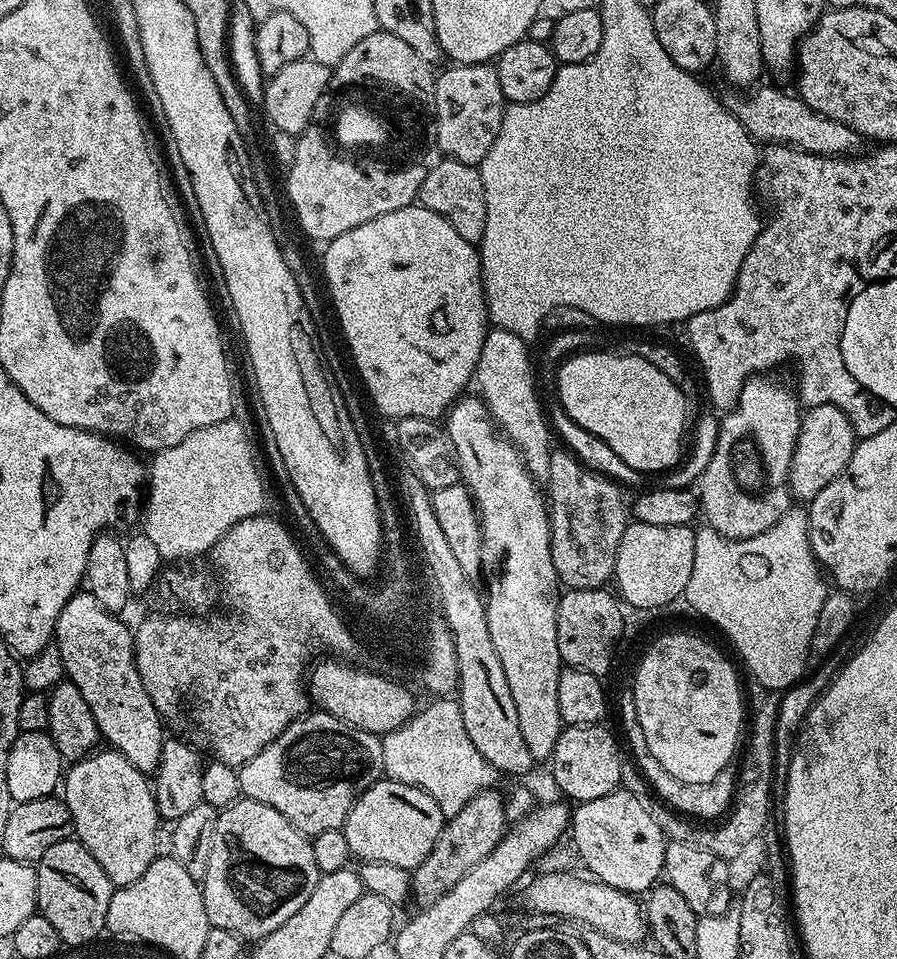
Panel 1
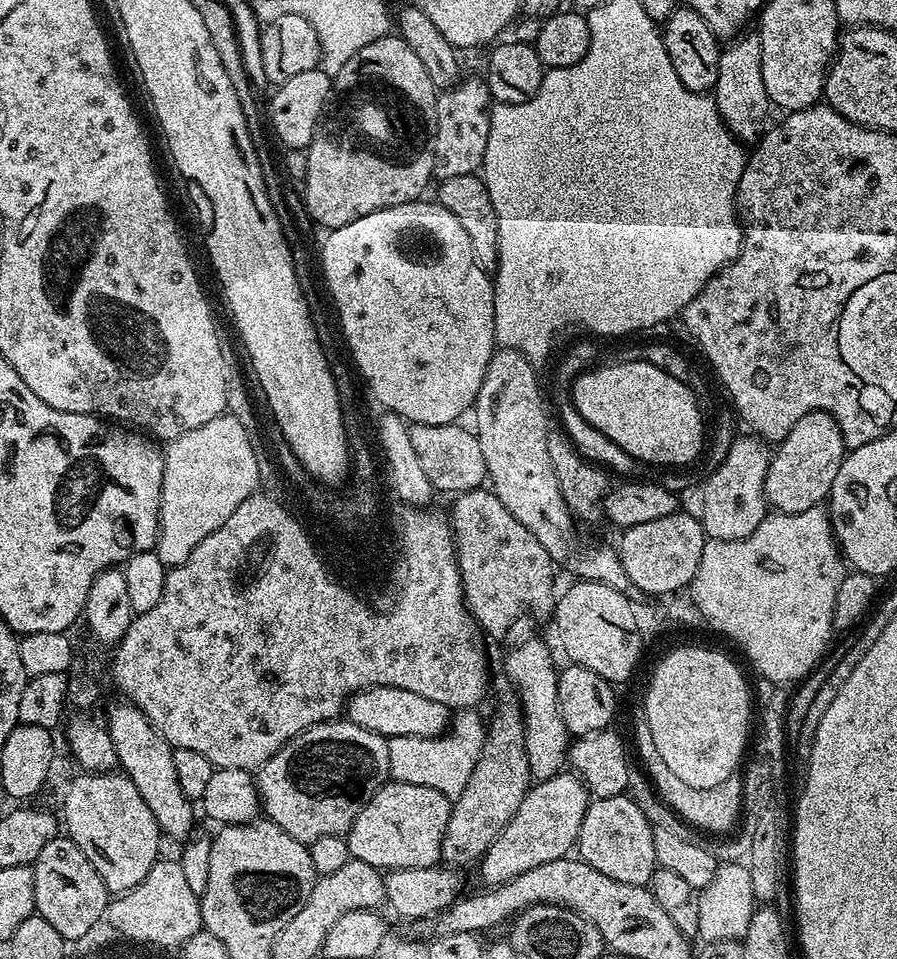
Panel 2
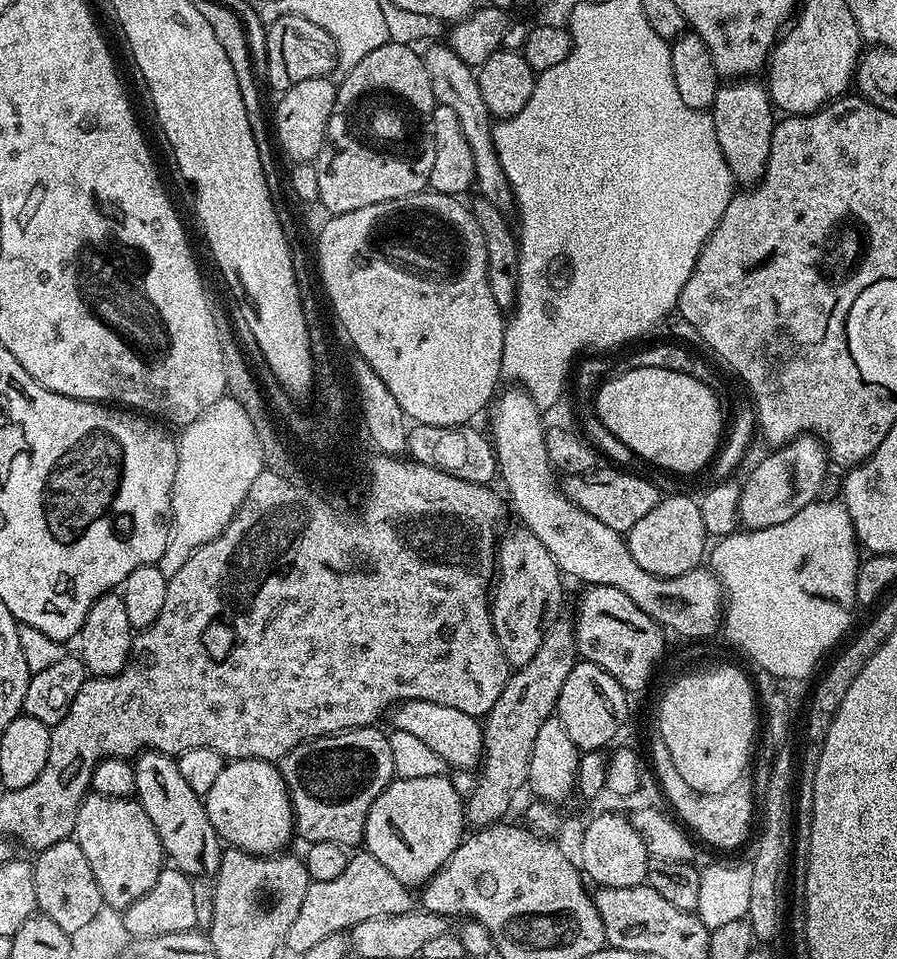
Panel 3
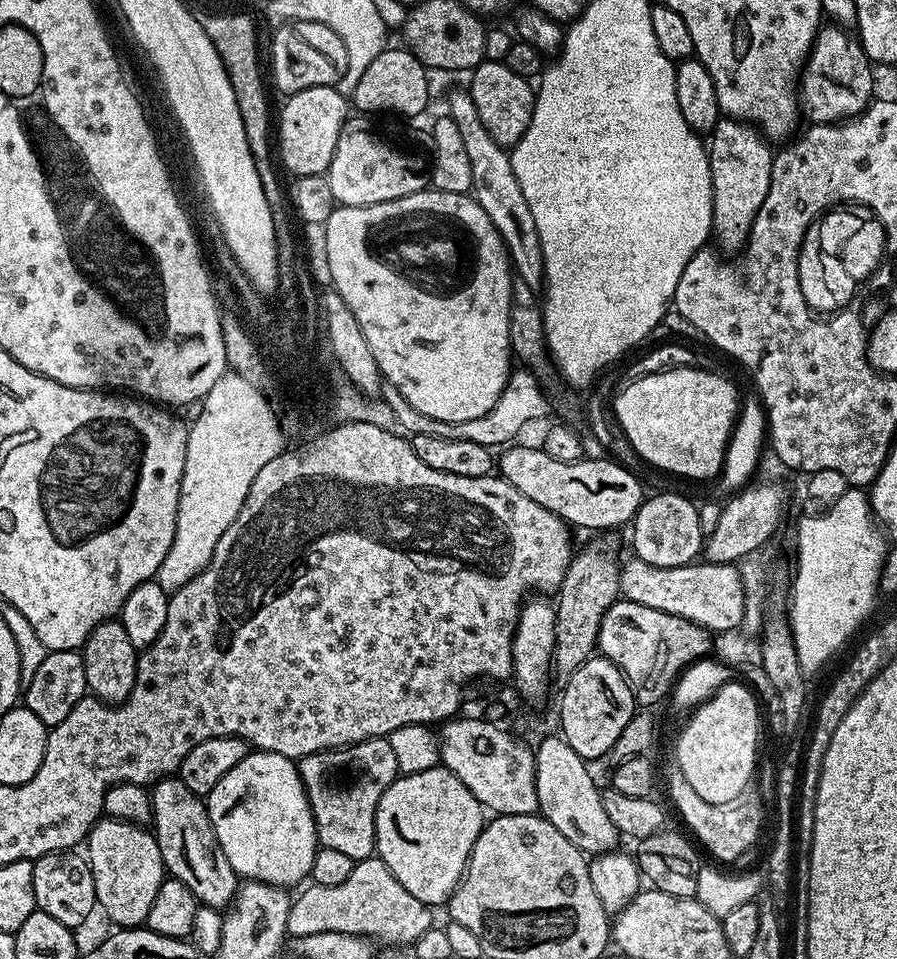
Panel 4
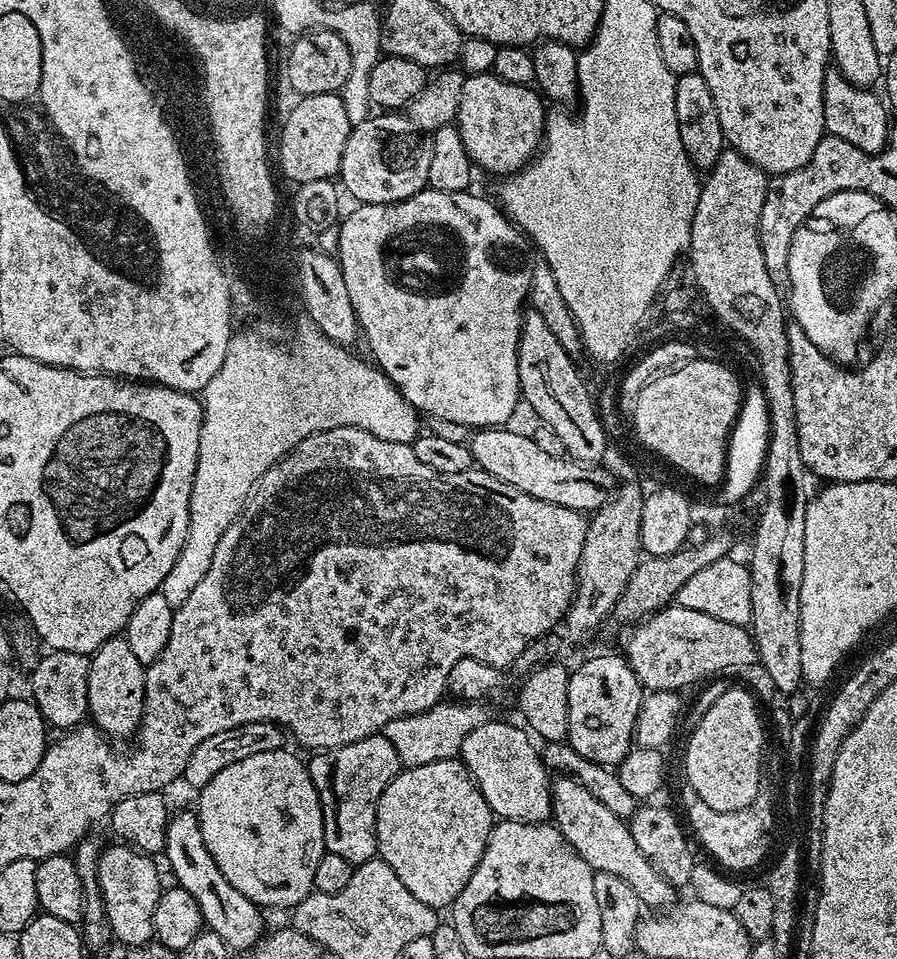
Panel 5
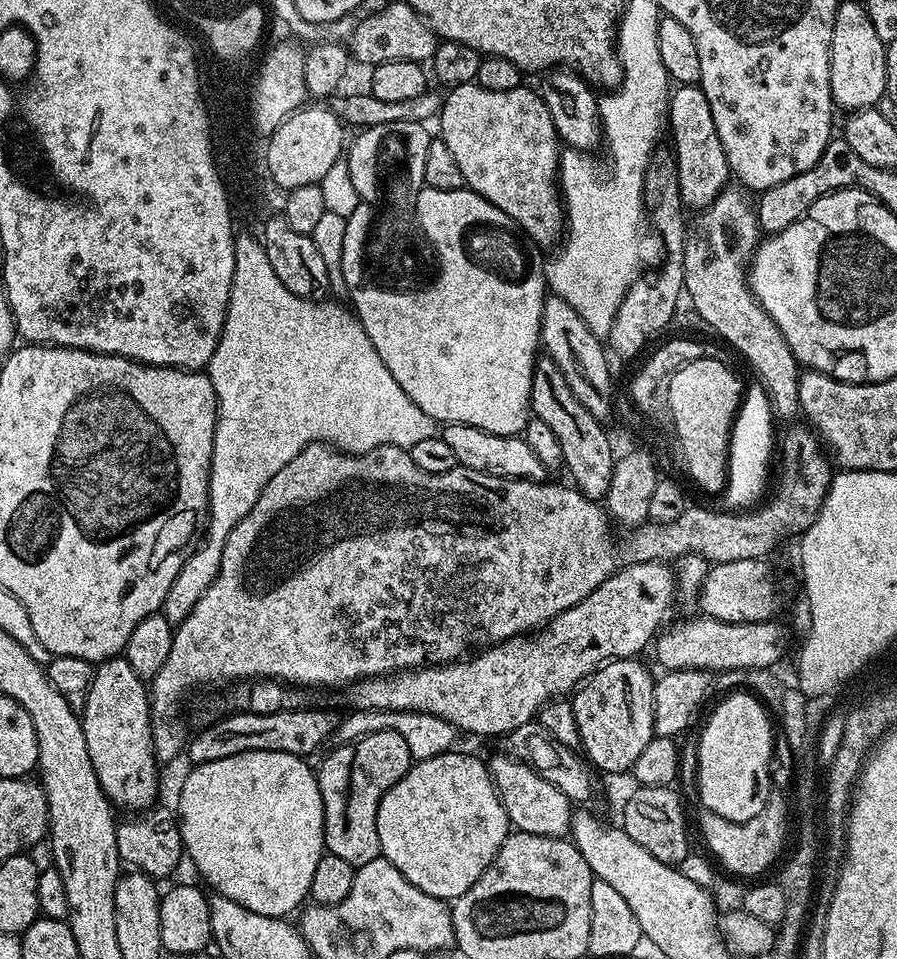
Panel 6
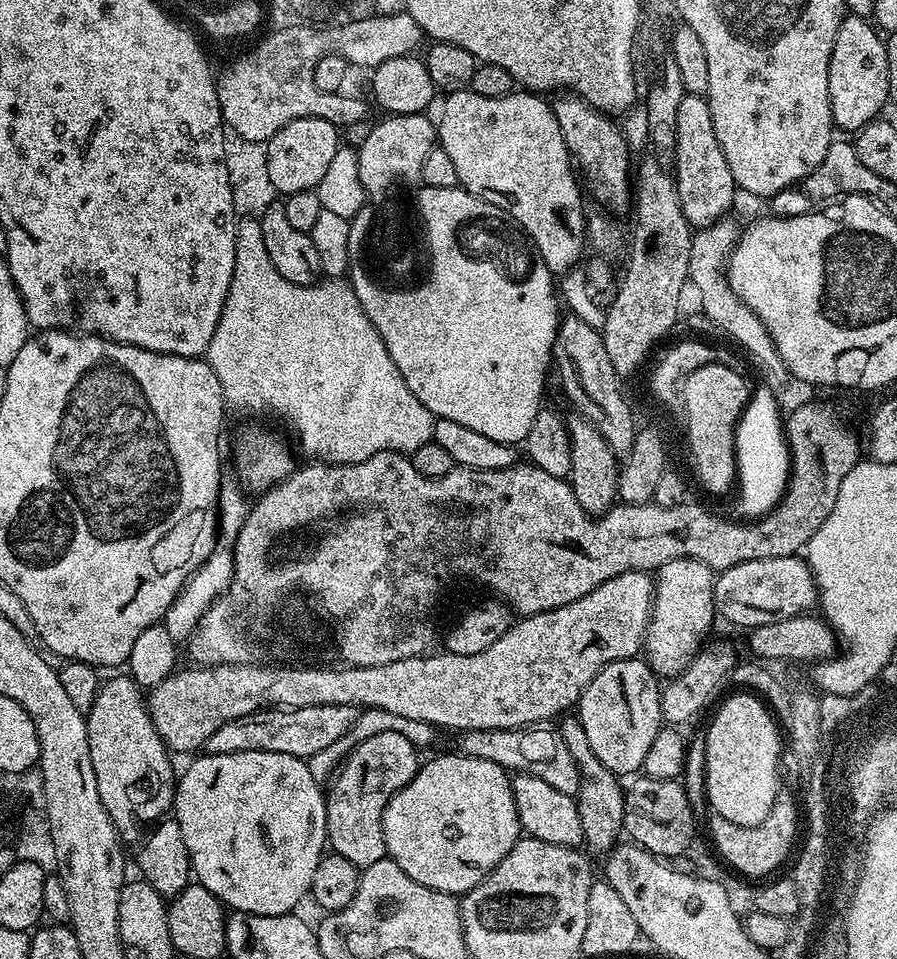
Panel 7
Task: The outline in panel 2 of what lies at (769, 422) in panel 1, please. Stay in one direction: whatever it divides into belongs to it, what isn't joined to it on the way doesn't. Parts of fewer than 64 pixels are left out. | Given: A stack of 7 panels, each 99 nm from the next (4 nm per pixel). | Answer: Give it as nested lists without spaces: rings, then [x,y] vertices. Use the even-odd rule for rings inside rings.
[[[755,435],[736,438],[726,454],[725,461],[707,473],[704,497],[700,500],[698,519],[704,525],[708,540],[744,540],[764,521],[769,511],[764,498],[764,483],[770,459],[770,448]],[[769,448],[769,452],[768,452]]]

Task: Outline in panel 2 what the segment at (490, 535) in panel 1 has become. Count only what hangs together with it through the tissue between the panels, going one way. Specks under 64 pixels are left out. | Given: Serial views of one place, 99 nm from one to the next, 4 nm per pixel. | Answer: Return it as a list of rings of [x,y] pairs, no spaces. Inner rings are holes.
[[[524,638],[504,660],[508,676],[520,687],[518,702],[524,709],[524,733],[526,734],[526,758],[530,762],[533,781],[539,782],[555,776],[565,767],[570,747],[570,734],[558,707],[558,664],[552,661],[552,652],[537,638]]]

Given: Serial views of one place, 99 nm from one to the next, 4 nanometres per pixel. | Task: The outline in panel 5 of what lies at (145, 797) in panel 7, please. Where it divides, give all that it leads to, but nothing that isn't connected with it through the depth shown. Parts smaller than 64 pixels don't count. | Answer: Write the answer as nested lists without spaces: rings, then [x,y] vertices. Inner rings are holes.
[[[123,635],[112,636],[96,652],[93,652],[88,665],[90,674],[88,675],[88,714],[91,723],[95,724],[105,736],[115,738],[115,736],[135,737],[140,719],[144,713],[144,691],[146,690],[146,678],[144,673],[146,665],[138,662],[138,658],[130,650],[130,642],[126,642]]]

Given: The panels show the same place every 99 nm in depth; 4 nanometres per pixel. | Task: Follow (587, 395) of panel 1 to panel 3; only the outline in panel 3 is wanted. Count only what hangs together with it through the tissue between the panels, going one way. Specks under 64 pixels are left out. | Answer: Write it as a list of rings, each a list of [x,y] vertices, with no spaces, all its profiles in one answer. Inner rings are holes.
[[[629,367],[627,371],[595,389],[594,412],[605,430],[617,435],[640,460],[649,460],[660,468],[669,468],[672,472],[696,472],[707,464],[709,467],[721,447],[722,433],[726,428],[726,416],[724,420],[720,400],[712,393],[713,389],[698,382],[698,378],[674,370]]]

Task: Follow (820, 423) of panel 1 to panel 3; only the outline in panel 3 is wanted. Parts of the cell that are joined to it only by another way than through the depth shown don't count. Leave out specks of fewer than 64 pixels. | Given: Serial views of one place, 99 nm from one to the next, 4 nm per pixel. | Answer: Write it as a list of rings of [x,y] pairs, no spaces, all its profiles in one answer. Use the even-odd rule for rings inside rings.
[[[811,434],[797,436],[788,444],[781,444],[769,456],[764,456],[756,464],[756,469],[748,476],[748,481],[743,481],[740,489],[740,524],[745,529],[756,531],[766,530],[770,526],[778,526],[778,522],[790,522],[798,510],[813,503],[821,495],[820,487],[824,484],[824,475],[830,469],[828,453],[823,444]]]

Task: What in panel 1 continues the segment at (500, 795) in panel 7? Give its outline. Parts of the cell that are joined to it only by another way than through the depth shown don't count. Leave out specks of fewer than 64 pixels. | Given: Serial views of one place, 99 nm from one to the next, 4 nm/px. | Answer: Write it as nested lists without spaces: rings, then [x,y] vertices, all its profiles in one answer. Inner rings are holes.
[[[381,778],[354,802],[342,831],[346,834],[346,842],[350,842],[353,857],[415,870],[426,854],[434,850],[445,819],[442,810],[438,810],[438,802],[421,788]]]

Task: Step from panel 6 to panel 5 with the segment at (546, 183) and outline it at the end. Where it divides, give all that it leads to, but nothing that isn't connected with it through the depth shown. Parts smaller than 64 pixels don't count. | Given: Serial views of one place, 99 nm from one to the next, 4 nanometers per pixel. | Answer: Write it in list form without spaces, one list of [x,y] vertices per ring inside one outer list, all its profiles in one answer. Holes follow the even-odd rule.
[[[491,72],[465,75],[463,79],[454,121],[462,134],[462,146],[477,169],[485,168],[499,178],[511,177],[528,165],[542,143],[545,101],[535,87],[502,82]]]

